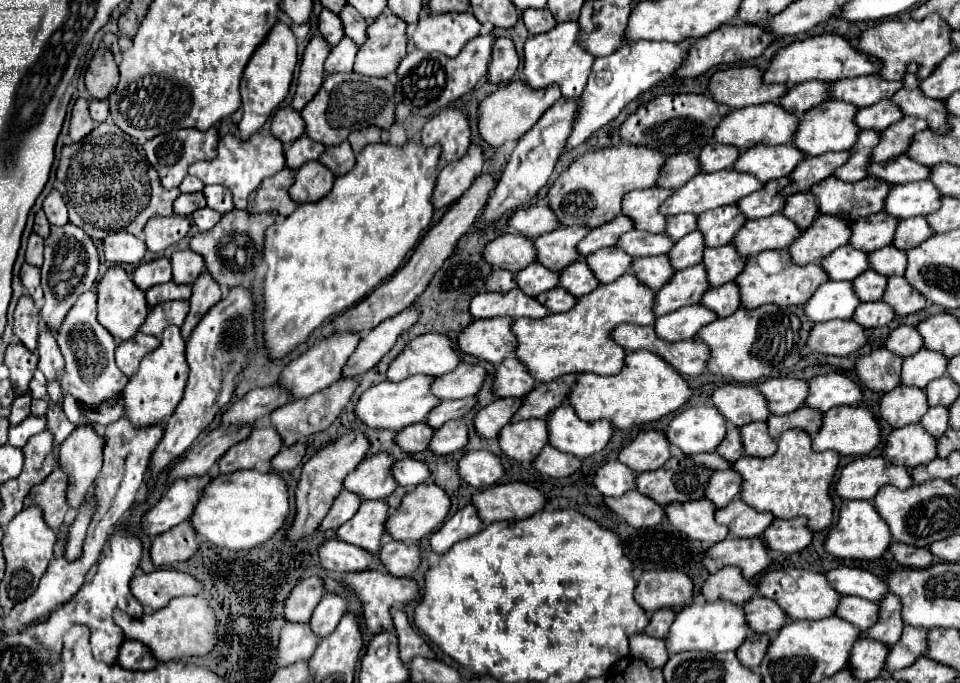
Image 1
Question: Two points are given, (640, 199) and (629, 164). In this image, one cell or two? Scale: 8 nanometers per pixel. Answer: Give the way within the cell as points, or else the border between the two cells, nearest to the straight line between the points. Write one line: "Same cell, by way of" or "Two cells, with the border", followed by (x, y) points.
Two cells, with the border (621, 213), (621, 201), (622, 198), (628, 192), (631, 192), (632, 190), (643, 190), (655, 187)

